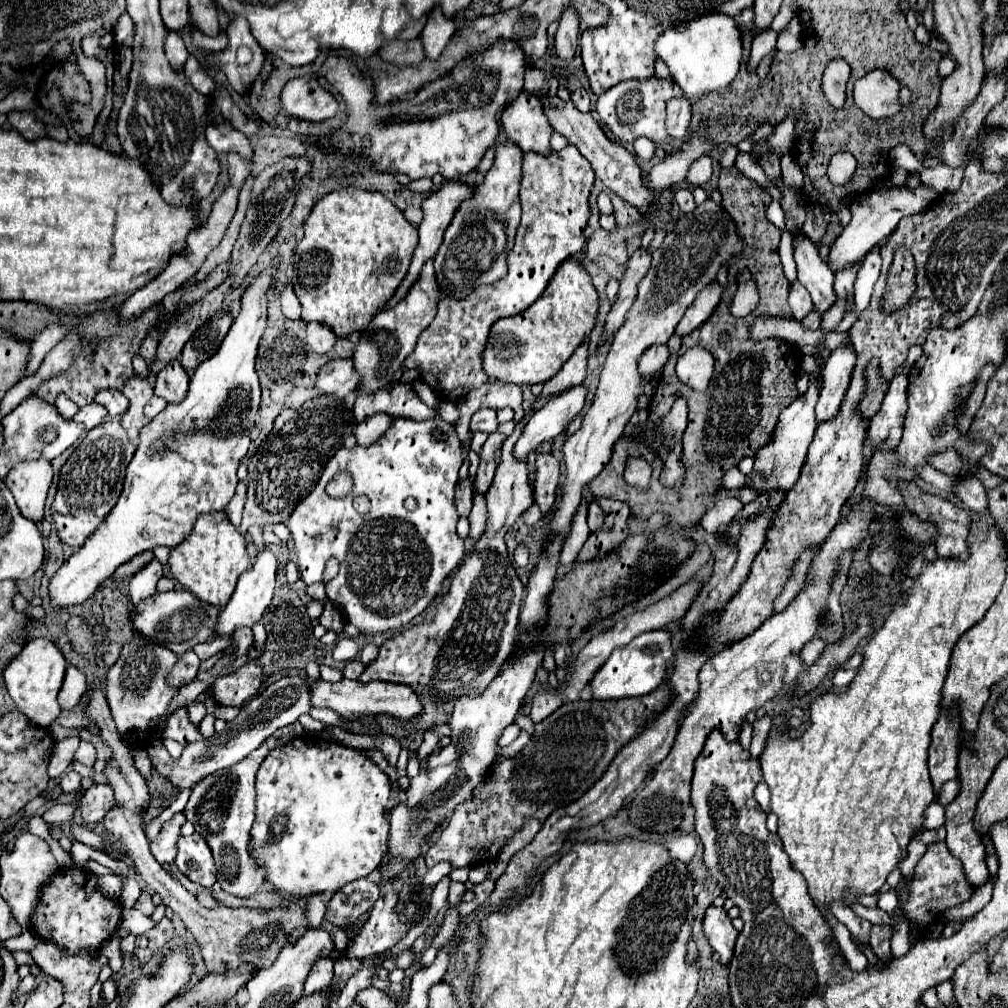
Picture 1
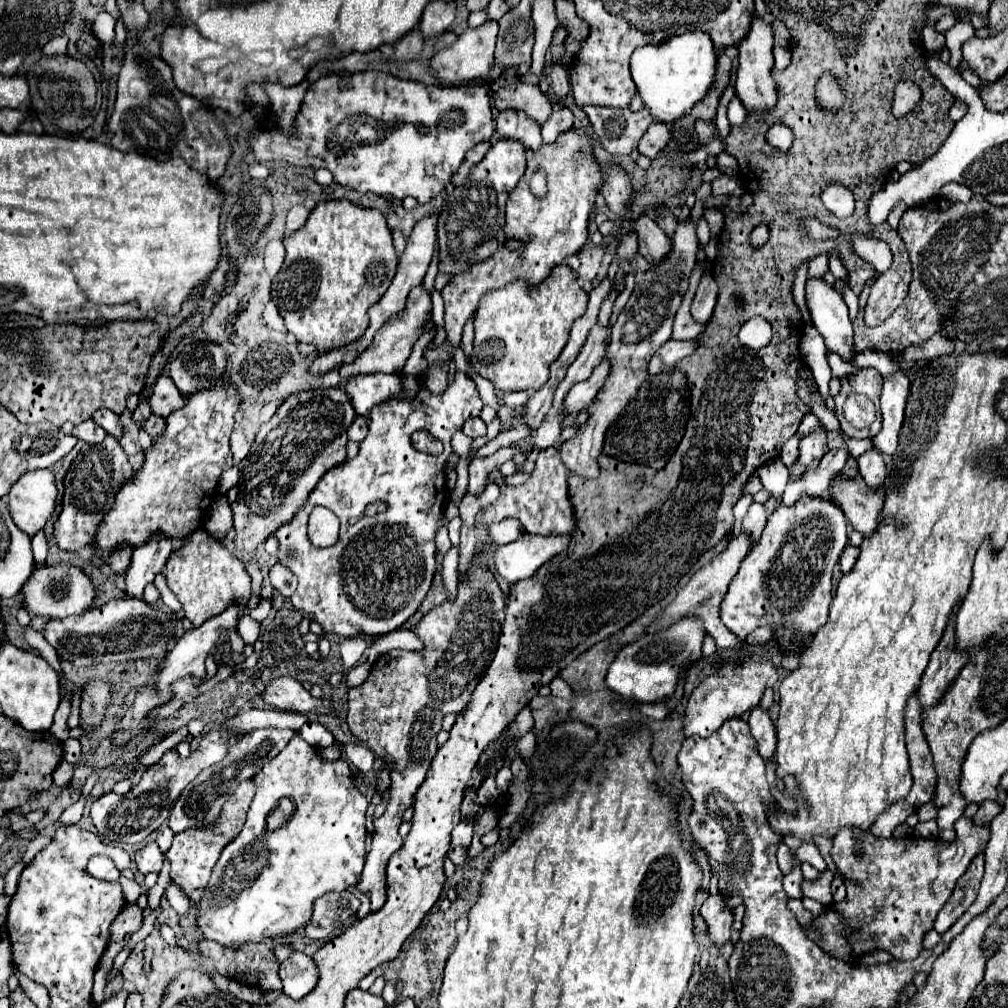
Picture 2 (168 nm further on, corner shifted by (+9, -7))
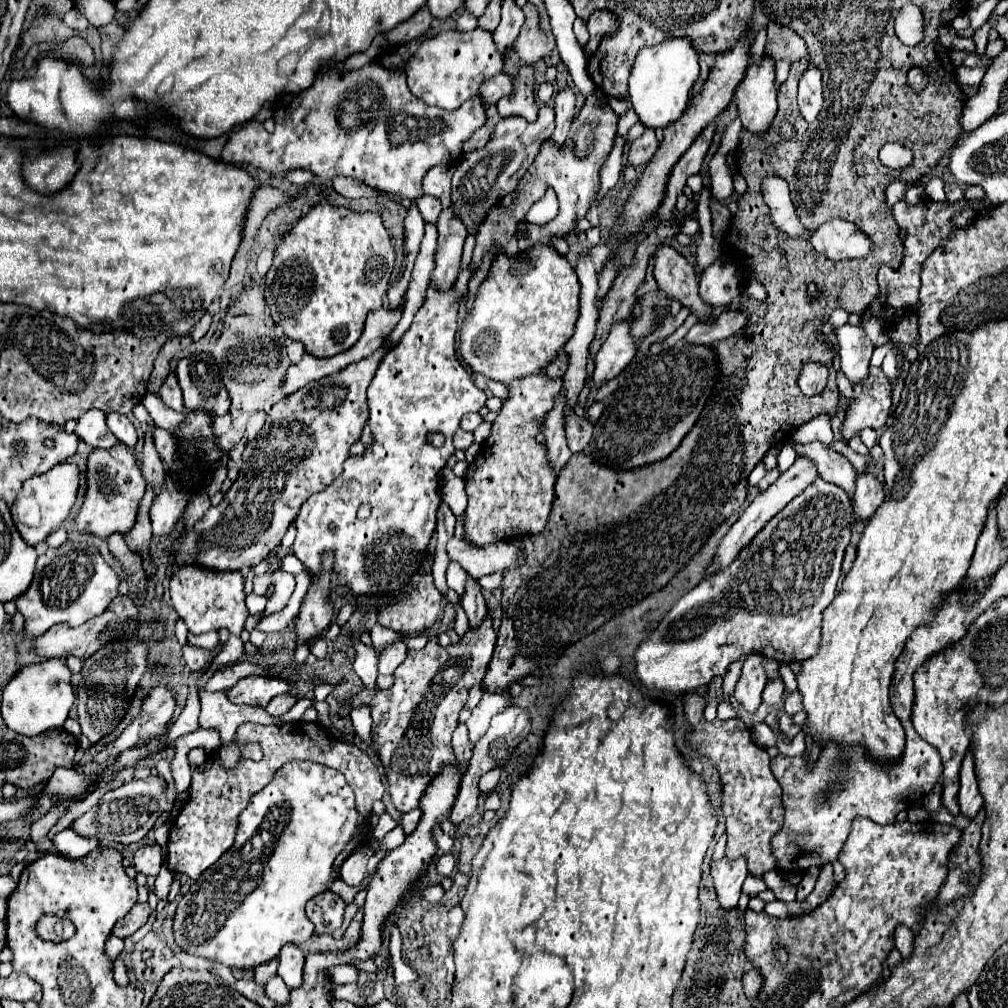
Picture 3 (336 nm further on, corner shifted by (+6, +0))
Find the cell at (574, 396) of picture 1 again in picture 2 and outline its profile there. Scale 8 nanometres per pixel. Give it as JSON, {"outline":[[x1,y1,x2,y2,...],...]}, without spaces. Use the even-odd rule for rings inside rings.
{"outline":[[602,358,600,364,594,366,590,378,580,382,580,384,576,384,576,386,572,386,572,390,566,394,564,410,568,414,586,410,590,406,590,402,596,398,596,394,600,392,600,388,604,386,604,382,608,378,608,372,610,372,610,362,606,358]]}

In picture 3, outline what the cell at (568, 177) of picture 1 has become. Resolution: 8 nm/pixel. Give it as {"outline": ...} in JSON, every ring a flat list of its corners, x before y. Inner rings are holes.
{"outline":[[595,89,593,95,587,97,583,109,579,111,579,115,573,119,573,133,567,137,565,145,557,145,551,139,545,139,539,155,535,157,535,161,531,163,531,167,527,169,527,173,523,175,523,179,519,181,519,187,503,197,487,215,487,219,479,225,479,233,477,233,477,243,475,243,475,251,473,251,473,261,471,261,471,273,475,275,483,263,483,257,489,253,491,247,497,247,495,257,499,255,519,255,525,247,533,247,533,245,551,245,551,241,555,237,569,237,575,233,575,225,577,219,585,217,589,207,597,201,597,193,599,193,599,169,605,163,609,151,611,151,611,143,615,141,615,133,617,133,617,121,619,117,615,115,615,111,611,107,599,107,595,103,595,97,599,97,603,93,599,93],[553,187,557,199,559,199,559,213,553,221,545,223,545,225,533,225,527,223,525,215,531,209,533,203,537,203,543,195,545,189],[519,223,527,223,529,229,529,239,523,243,515,237,517,225]]}

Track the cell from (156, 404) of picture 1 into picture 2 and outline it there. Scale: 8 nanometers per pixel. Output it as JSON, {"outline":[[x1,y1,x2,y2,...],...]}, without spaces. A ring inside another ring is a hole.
{"outline":[[152,414,152,416,144,422,144,430,148,432,150,438,156,438,156,434,162,434,162,432,164,432,164,418]]}

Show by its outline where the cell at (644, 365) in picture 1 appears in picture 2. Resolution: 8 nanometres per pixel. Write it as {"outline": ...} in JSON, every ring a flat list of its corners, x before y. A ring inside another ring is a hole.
{"outline":[[694,338,694,340,680,340,680,342,678,340,668,340,658,350,658,354,662,356,662,360,664,360,664,364,668,368,674,368,682,358,690,356,698,348,698,344,700,344,698,338]]}

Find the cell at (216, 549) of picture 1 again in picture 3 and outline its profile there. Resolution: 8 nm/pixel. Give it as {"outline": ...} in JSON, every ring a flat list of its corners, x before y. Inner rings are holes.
{"outline":[[181,565,169,583,171,603,191,633,201,635,207,631,217,631,219,627,227,627,233,635,239,637,245,619,249,617,243,583,245,581,241,571,213,571,201,565]]}

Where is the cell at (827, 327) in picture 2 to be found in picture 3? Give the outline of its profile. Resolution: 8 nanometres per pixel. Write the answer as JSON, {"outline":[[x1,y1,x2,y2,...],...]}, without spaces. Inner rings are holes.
{"outline":[[849,323,835,327,833,331,837,343,839,343,839,359,841,359,841,371,847,375,851,383,863,381,867,377,869,359,873,353,873,345,867,339,865,331,861,327,853,327]]}

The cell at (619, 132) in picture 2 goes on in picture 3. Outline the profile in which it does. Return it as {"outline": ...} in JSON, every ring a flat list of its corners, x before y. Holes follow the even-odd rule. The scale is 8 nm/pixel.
{"outline":[[617,135,615,137,615,145,607,157,607,161,603,163,599,175,601,175,601,191,597,195,597,199,601,199,609,189,613,189,617,185,617,181,621,179,621,157,623,157,623,147,625,147,627,139]]}

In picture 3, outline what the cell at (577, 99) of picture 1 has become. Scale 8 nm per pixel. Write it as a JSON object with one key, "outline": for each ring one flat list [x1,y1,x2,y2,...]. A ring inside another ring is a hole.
{"outline":[[541,105,539,119,535,123,527,123,525,119,501,119,491,135,491,141,477,151,465,153,453,175,453,191,451,191,451,207,455,215,467,225,469,235,475,227,485,219,485,215,511,191,515,191,519,179,533,163,539,143,551,137,555,131,555,111,551,105]]}

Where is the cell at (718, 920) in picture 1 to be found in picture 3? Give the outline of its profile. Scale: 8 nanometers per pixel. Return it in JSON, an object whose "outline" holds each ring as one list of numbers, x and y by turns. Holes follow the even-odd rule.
{"outline":[[723,857,721,861,713,861,711,877,721,909,735,909,739,903,741,885,747,877,747,863,743,863,743,859,727,861,727,857]]}

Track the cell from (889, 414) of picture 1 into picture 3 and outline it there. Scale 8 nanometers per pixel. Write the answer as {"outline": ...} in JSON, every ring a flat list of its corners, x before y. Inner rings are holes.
{"outline":[[861,473,857,477,857,489,855,489,855,501,853,501,855,515,867,521,877,511,883,499,885,499,885,491,881,481,873,473]]}

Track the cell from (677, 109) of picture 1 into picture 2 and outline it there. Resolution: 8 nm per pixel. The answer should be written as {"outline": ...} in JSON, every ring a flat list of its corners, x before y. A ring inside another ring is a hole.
{"outline":[[656,122,656,124,648,126,648,130,644,132,644,138,638,144,638,152,648,156,650,160,654,160,668,142,670,142,670,128,662,122]]}

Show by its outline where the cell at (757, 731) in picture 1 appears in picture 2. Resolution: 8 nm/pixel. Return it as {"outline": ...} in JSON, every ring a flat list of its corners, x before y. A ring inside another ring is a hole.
{"outline":[[756,706,750,716,748,716,748,724,752,730,752,736,758,744,758,752,764,760,770,760,774,750,776,750,776,726,768,716,768,710]]}

